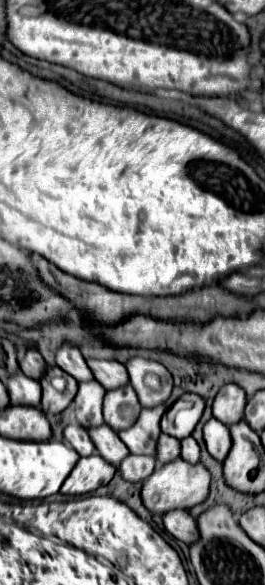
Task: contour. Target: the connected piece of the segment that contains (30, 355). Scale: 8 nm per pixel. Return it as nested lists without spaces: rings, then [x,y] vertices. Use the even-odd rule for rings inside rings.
[[[30,348],[24,356],[24,360],[20,362],[20,368],[28,378],[38,380],[38,378],[42,378],[42,370],[46,370],[46,362],[36,348]]]

